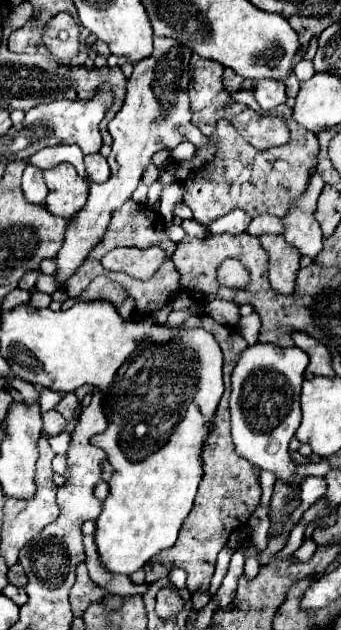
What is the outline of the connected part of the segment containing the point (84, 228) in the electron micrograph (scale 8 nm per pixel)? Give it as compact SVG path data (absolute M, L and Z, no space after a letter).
M154 36L152 56L140 60L128 80L128 92L122 110L110 120L108 132L112 134L112 152L108 164L112 174L102 184L90 184L90 194L86 206L72 218L66 226L66 236L60 252L56 254L56 286L62 288L64 282L76 272L76 268L86 260L88 252L102 240L112 212L118 210L126 200L130 200L136 190L144 168L150 164L152 156L162 148L176 148L182 140L190 140L196 148L208 144L208 138L190 122L192 112L188 104L188 84L190 84L190 62L192 50L182 46L174 38Z

